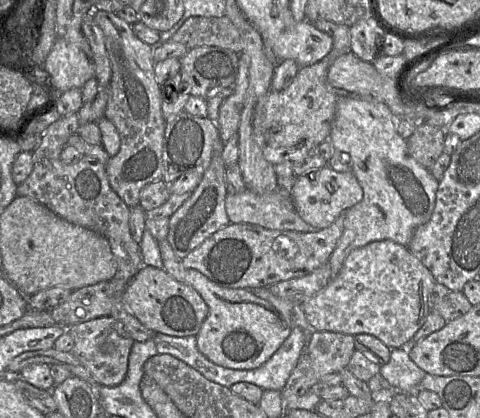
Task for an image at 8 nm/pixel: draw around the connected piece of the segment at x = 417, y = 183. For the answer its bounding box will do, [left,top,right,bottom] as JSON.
[327,95,439,279]

